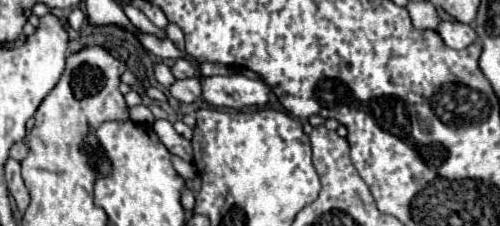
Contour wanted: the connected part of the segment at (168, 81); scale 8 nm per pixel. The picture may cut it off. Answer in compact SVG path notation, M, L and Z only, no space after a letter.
M157 63L157 65L155 65L155 77L157 77L157 81L159 81L165 89L169 89L169 87L175 83L175 77L173 77L171 69L169 69L167 65L163 65L163 63Z

